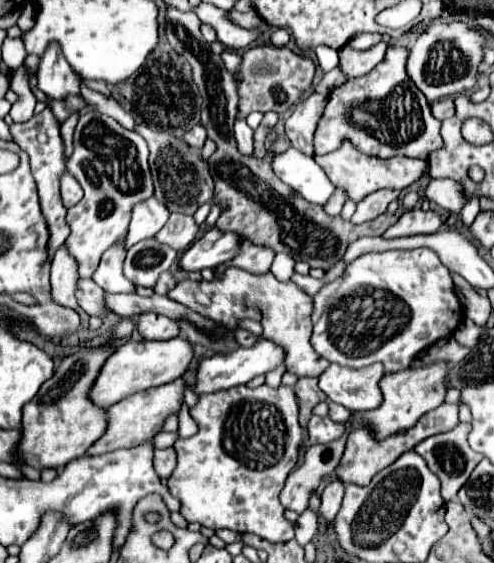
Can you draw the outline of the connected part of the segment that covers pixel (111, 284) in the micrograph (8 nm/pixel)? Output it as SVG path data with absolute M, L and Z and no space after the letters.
M126 238L108 248L100 260L100 266L94 272L96 284L100 284L106 292L134 292L134 284L124 276L122 264L126 260Z

